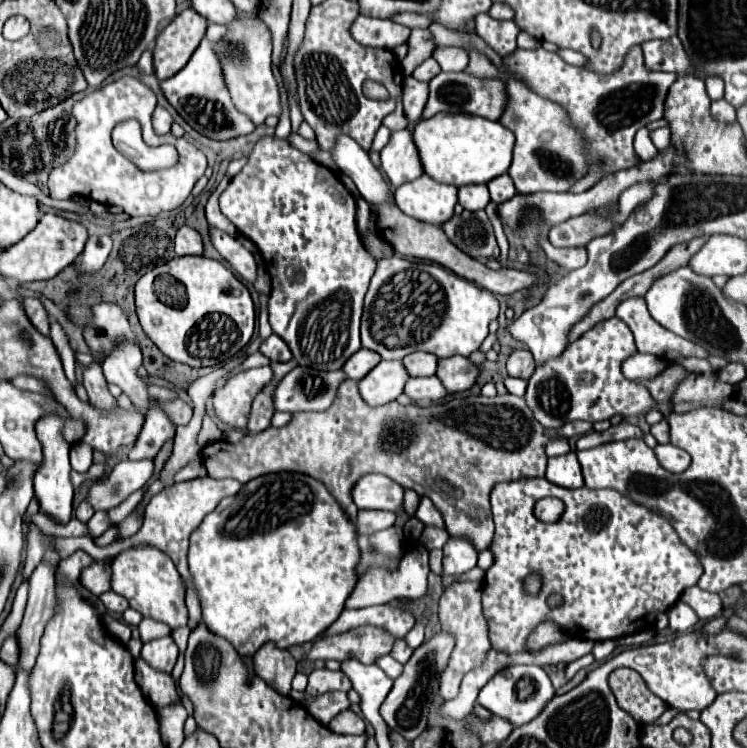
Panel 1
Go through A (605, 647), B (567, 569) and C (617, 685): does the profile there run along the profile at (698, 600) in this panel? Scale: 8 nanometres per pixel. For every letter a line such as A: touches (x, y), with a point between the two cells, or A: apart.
A: apart
B: touches (686, 589)
C: apart

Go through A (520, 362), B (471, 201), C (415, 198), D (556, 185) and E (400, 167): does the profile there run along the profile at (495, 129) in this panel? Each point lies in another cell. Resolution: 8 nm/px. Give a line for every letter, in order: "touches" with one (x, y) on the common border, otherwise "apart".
A: apart
B: touches (472, 183)
C: touches (440, 181)
D: touches (514, 142)
E: touches (418, 150)

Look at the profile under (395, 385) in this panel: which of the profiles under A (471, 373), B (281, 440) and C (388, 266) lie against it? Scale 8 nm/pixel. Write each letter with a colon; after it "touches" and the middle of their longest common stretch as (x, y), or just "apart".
A: apart
B: touches (367, 402)
C: touches (392, 359)

